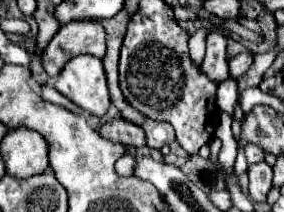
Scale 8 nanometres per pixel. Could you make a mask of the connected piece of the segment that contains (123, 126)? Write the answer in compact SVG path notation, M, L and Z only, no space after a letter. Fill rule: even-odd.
M115 119L111 123L105 123L103 129L99 129L99 133L103 137L111 139L113 143L125 143L125 145L135 145L135 147L145 145L145 135L143 135L141 127L125 121L125 119Z

